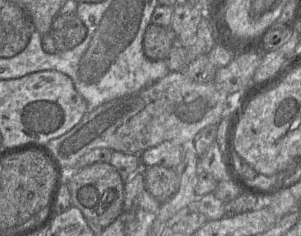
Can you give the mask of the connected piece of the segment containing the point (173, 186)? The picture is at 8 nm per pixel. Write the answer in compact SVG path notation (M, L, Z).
M154 165L143 168L147 191L159 202L169 200L179 189L179 177L175 169Z

